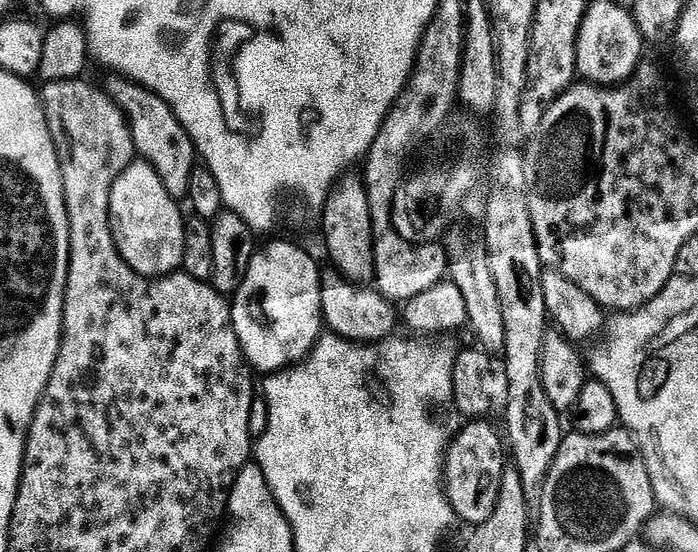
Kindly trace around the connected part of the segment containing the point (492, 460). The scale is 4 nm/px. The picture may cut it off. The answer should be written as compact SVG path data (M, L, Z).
M473 419L456 436L452 445L447 445L442 460L442 487L448 504L457 517L460 516L468 526L485 524L492 517L496 501L502 492L500 479L506 471L506 448L502 436L492 431L488 422Z

